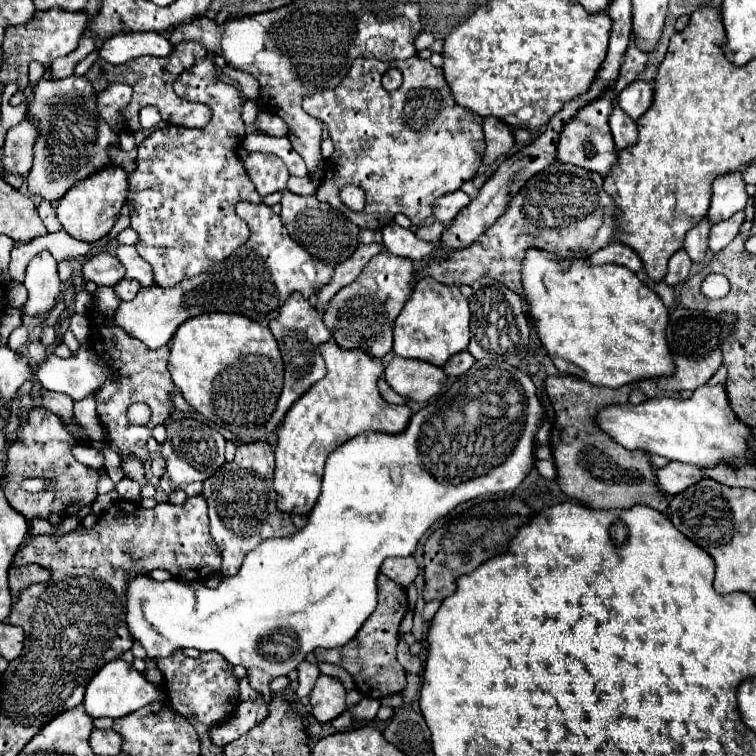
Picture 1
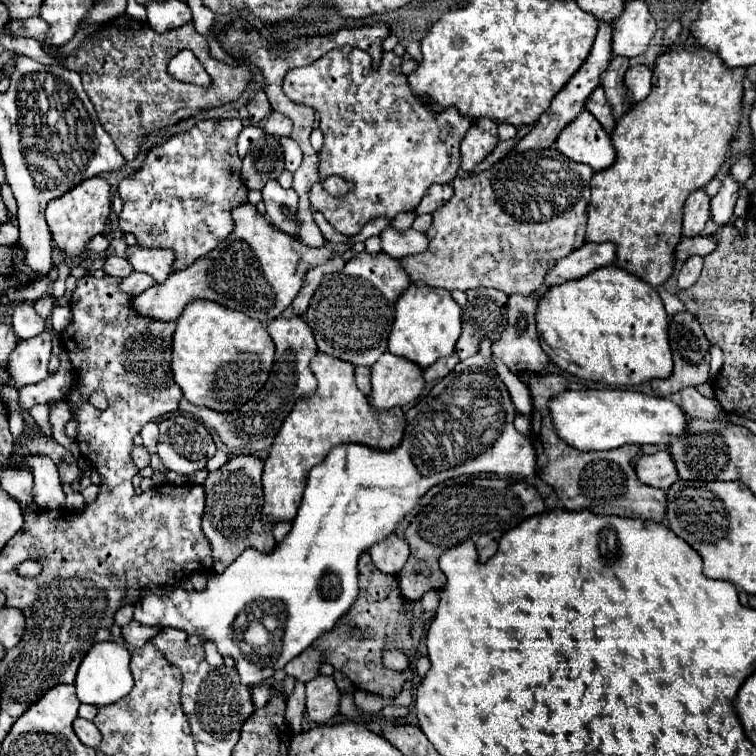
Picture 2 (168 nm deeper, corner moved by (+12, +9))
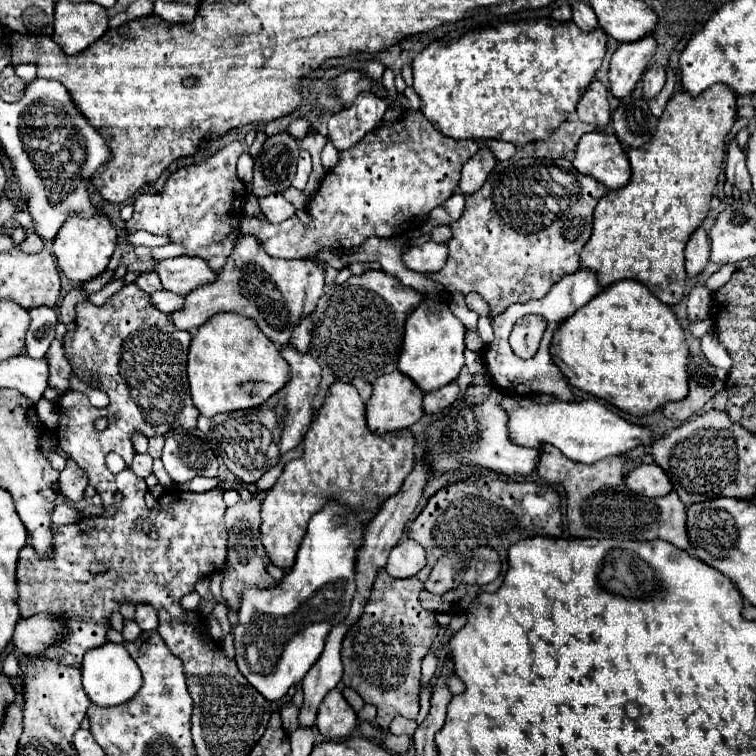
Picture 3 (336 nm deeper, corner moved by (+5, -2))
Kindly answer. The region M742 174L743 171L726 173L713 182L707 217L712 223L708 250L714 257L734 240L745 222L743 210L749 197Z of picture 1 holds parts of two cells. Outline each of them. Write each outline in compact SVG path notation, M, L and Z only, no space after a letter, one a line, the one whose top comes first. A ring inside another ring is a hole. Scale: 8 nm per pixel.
M743 171L726 173L713 182L712 198L707 213L712 225L744 210L749 197L742 174Z
M743 211L733 214L731 218L716 222L711 226L708 238L708 250L715 257L720 254L734 237L739 234L741 225L745 222L745 213Z

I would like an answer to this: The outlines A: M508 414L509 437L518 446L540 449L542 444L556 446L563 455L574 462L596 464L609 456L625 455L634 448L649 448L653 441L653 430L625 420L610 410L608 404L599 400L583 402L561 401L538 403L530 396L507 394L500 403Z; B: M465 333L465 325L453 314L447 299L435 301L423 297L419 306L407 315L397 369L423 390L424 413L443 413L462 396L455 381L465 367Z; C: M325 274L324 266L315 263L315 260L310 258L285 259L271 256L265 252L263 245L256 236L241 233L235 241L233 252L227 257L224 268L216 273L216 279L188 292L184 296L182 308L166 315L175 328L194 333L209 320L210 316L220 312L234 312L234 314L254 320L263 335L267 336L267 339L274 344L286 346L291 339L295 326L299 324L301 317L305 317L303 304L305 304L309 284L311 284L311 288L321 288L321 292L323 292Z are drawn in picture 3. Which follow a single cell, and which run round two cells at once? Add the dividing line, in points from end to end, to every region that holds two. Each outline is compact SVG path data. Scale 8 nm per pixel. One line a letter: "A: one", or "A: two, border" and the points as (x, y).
A: one
B: two, border (454, 381), (451, 380), (438, 388), (424, 393)
C: one

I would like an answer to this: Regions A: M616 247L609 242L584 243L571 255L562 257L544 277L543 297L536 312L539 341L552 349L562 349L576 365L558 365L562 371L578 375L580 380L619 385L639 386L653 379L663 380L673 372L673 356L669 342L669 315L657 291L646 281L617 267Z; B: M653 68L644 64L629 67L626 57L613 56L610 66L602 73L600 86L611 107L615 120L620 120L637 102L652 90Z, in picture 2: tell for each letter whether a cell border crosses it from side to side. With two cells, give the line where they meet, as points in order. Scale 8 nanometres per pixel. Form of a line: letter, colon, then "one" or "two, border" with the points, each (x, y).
A: two, border (614, 264), (600, 266), (579, 278), (565, 281), (562, 284), (551, 285), (544, 289)
B: two, border (629, 67), (624, 74), (623, 83), (636, 102)

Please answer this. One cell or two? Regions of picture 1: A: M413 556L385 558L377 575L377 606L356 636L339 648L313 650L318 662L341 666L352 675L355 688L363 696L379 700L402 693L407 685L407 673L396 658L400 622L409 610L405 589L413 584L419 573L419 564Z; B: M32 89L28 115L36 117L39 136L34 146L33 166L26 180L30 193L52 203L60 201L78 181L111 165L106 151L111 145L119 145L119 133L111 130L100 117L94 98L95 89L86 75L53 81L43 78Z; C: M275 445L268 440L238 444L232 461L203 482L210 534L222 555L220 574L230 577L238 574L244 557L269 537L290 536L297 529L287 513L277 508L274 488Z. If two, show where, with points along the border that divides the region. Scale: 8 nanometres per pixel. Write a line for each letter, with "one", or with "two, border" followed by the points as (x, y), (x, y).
A: two, border (379, 573), (383, 573), (404, 589)
B: one
C: one

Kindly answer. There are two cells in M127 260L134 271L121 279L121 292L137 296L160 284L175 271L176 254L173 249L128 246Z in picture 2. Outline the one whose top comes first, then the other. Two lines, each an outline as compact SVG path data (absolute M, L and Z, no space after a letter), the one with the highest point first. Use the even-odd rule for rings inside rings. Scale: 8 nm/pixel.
M134 244L128 246L126 253L134 271L148 274L157 284L175 271L176 254L173 249L144 248Z
M133 271L128 277L121 279L120 289L121 292L137 296L144 293L145 289L150 289L156 284L156 280L148 276L148 274Z

